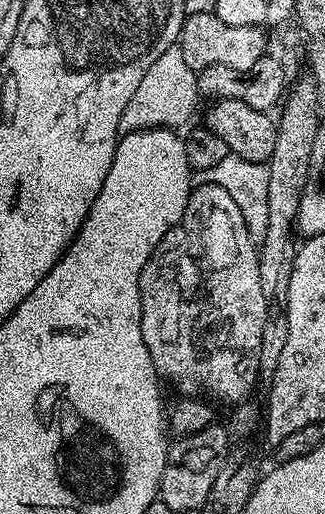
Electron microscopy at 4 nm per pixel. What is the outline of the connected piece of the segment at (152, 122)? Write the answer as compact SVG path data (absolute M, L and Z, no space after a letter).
M173 46L145 70L145 78L137 85L133 98L129 98L129 106L125 106L125 114L121 114L120 133L140 132L146 128L182 129L182 124L195 112L201 103L197 74L189 66L185 66L185 57L178 46Z

